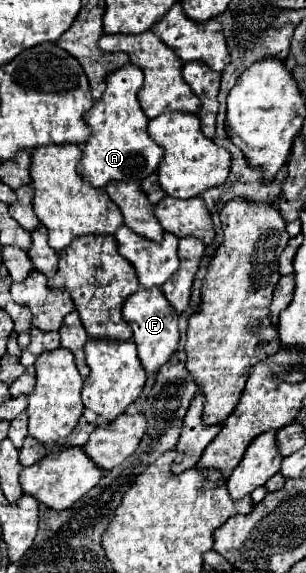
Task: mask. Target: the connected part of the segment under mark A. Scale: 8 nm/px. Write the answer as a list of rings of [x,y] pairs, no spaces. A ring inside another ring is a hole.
[[[125,65],[109,79],[105,79],[105,95],[85,113],[85,121],[91,127],[91,135],[83,147],[79,161],[79,173],[93,187],[105,187],[109,181],[143,181],[155,173],[163,157],[163,149],[147,133],[147,115],[139,107],[137,91],[143,85],[143,71],[135,65]]]

